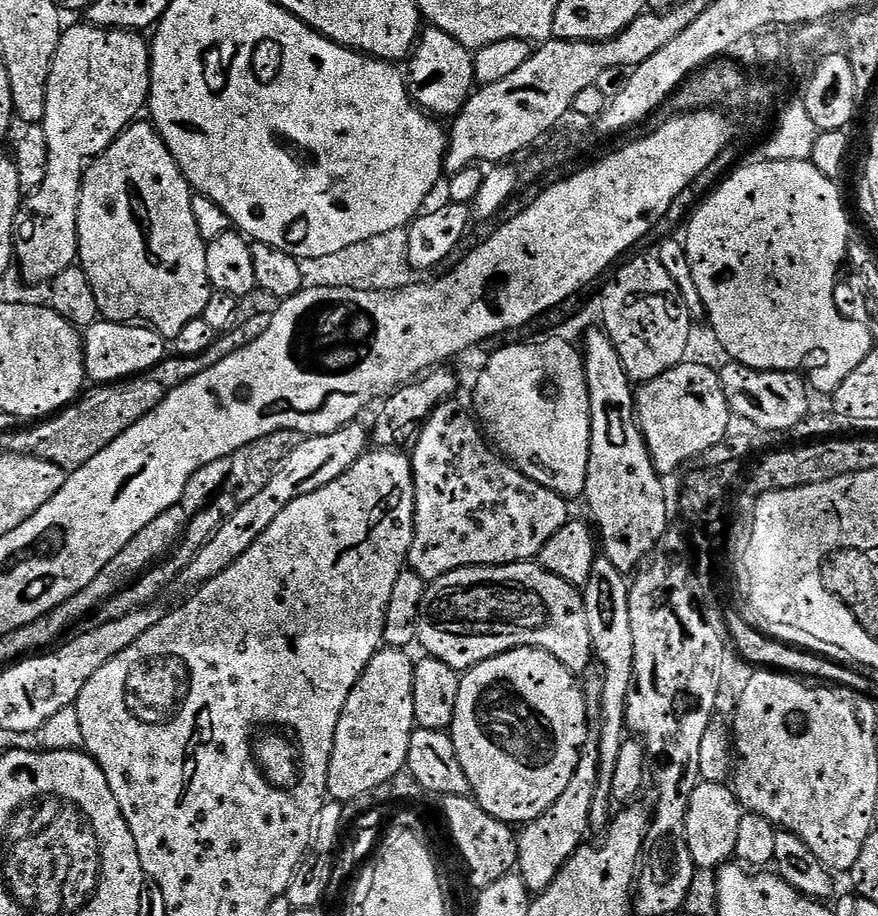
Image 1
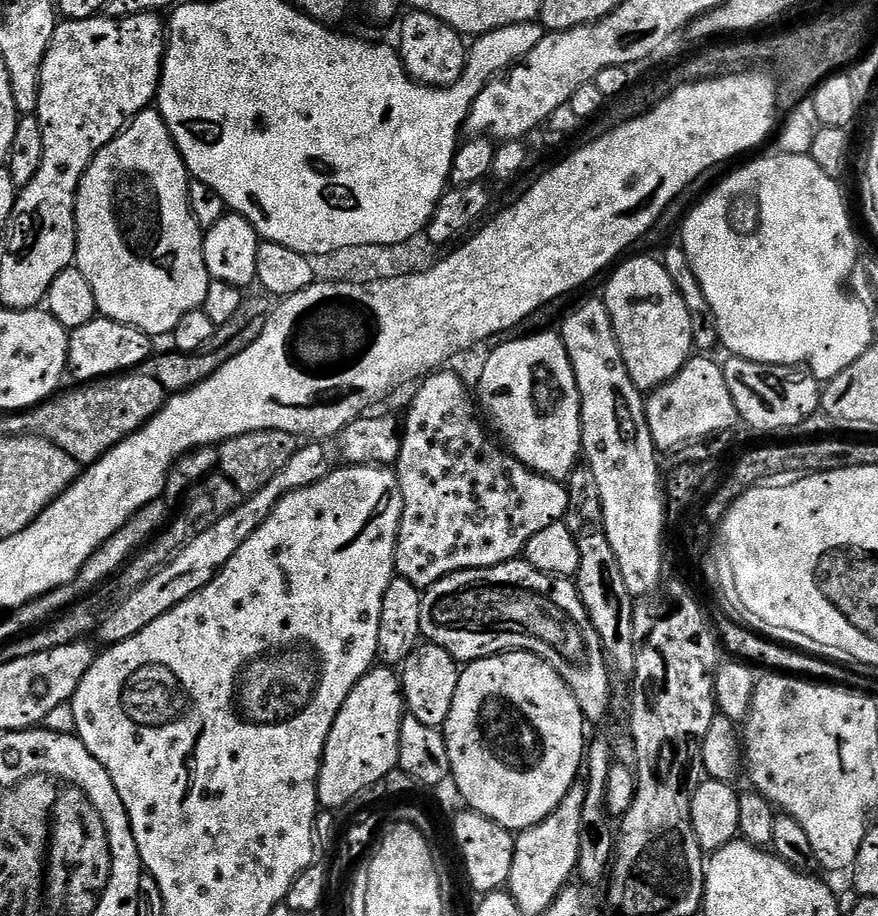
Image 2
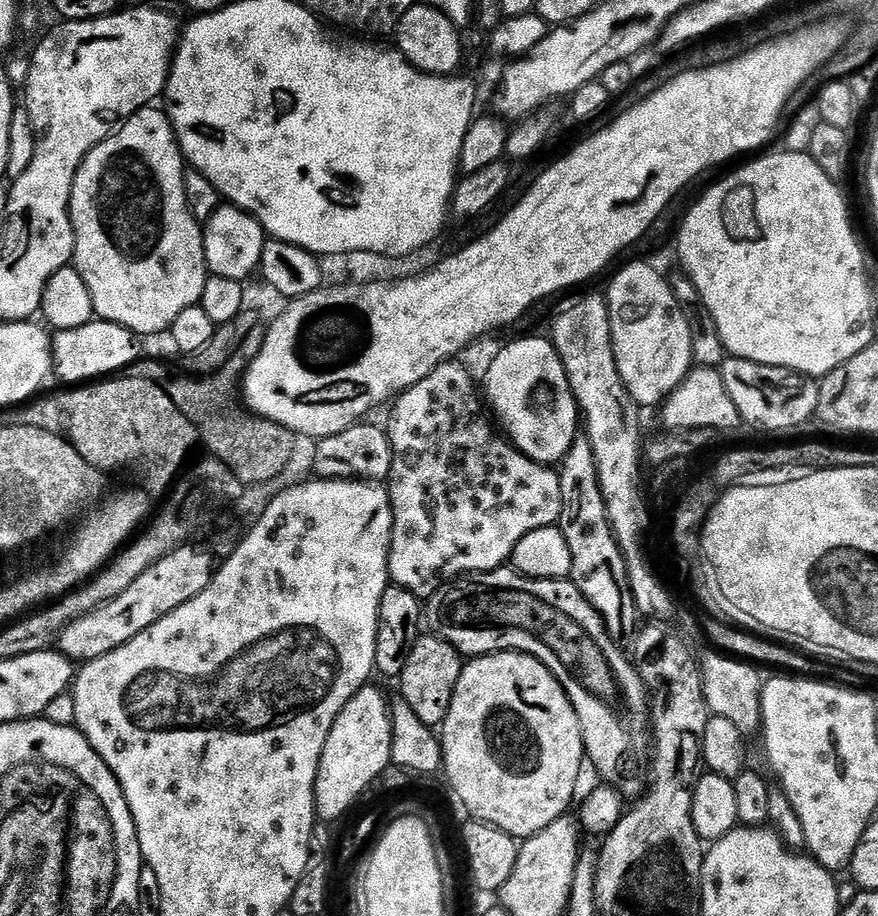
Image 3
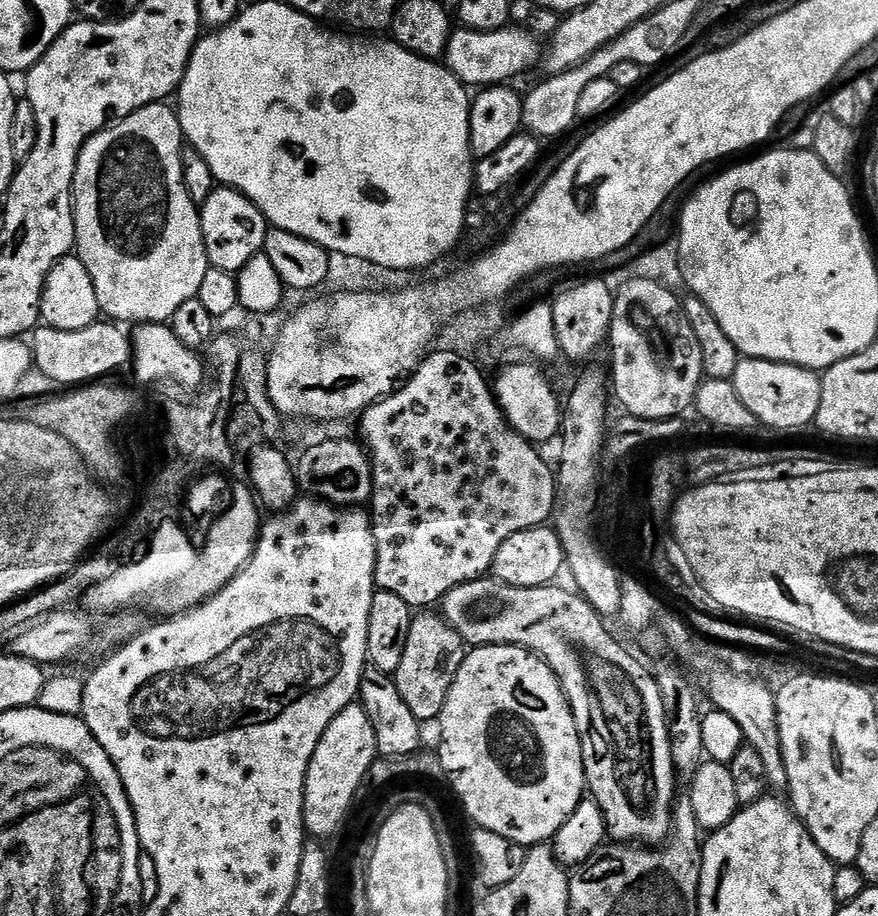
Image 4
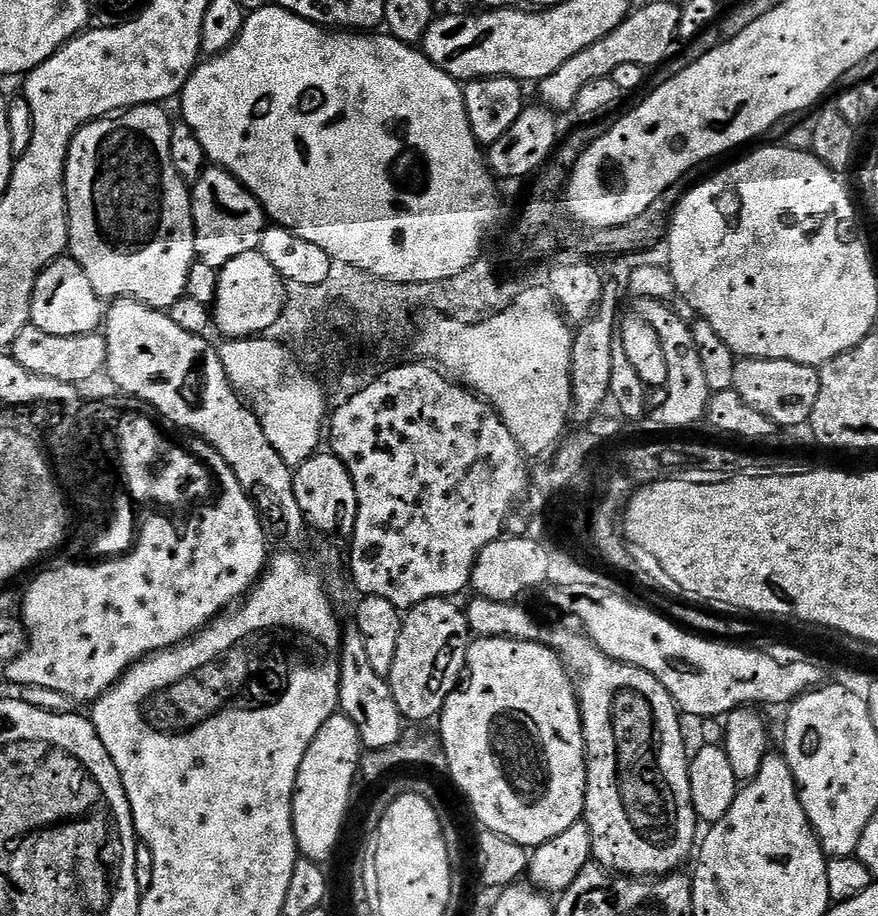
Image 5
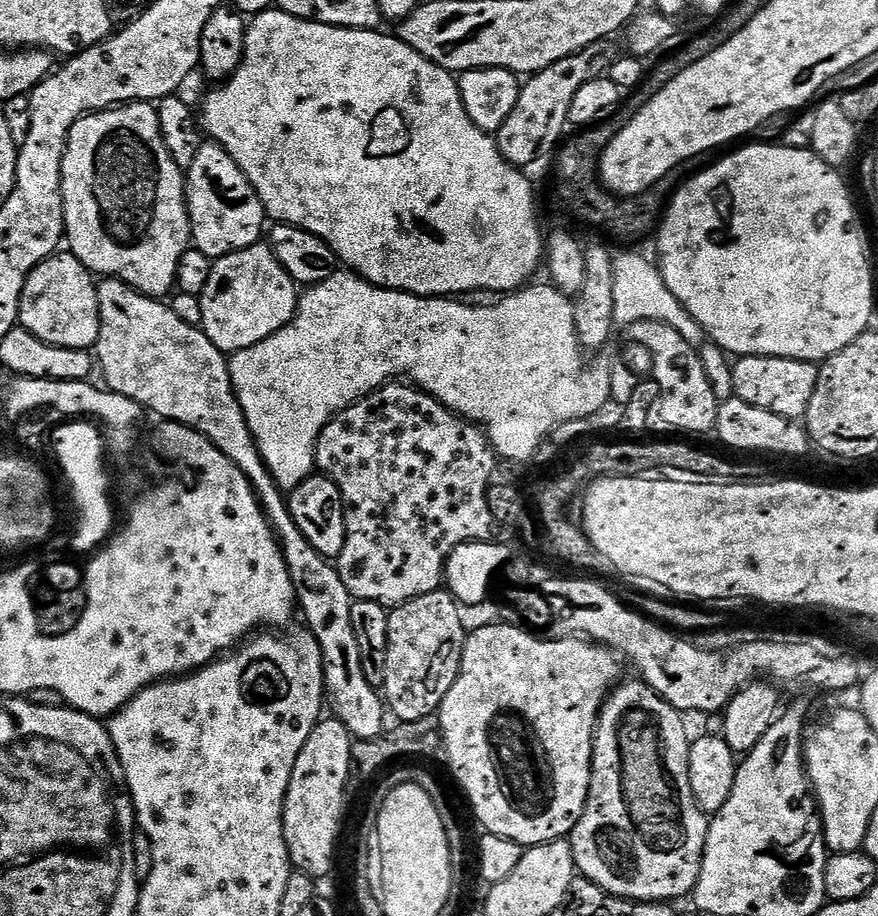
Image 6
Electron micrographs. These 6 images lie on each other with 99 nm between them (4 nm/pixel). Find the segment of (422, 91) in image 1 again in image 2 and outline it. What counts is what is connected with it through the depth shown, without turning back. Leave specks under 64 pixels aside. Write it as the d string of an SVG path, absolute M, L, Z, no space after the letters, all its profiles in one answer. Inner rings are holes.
M415 10L409 13L408 17L405 15L399 21L400 44L398 43L400 60L404 63L408 75L420 84L427 84L429 88L448 88L458 82L468 65L470 55L465 37L446 22L442 22L442 18L434 18L434 14Z

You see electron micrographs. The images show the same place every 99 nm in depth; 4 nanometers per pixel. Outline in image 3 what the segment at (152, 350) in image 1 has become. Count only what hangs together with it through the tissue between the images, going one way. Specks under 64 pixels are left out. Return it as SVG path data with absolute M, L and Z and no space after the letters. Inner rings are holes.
M93 318L86 326L56 332L50 341L55 379L65 380L65 385L68 386L79 386L97 378L108 378L113 374L123 373L128 364L138 359L137 337L128 328L109 320Z

